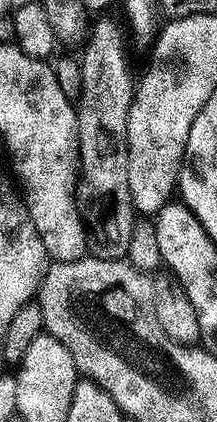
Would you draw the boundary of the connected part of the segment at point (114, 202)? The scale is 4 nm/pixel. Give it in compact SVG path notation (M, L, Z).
M98 18L91 23L80 48L82 89L76 101L78 167L81 183L84 188L86 184L90 191L90 209L84 212L89 255L101 260L121 260L128 250L128 238L132 238L136 219L134 204L128 194L126 166L126 127L136 80L130 77L124 40L117 22L102 19L106 18Z

